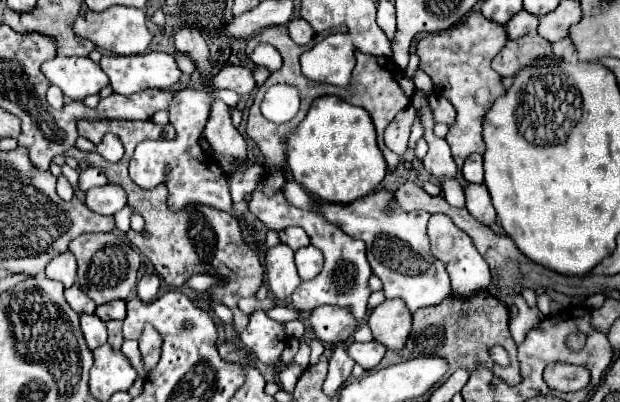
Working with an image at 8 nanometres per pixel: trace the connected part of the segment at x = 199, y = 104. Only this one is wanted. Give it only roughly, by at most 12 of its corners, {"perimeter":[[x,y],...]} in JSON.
{"perimeter":[[171,92],[173,142],[141,142],[129,176],[165,184],[171,210],[207,204],[229,212],[227,176],[199,146],[214,99],[237,92]]}

